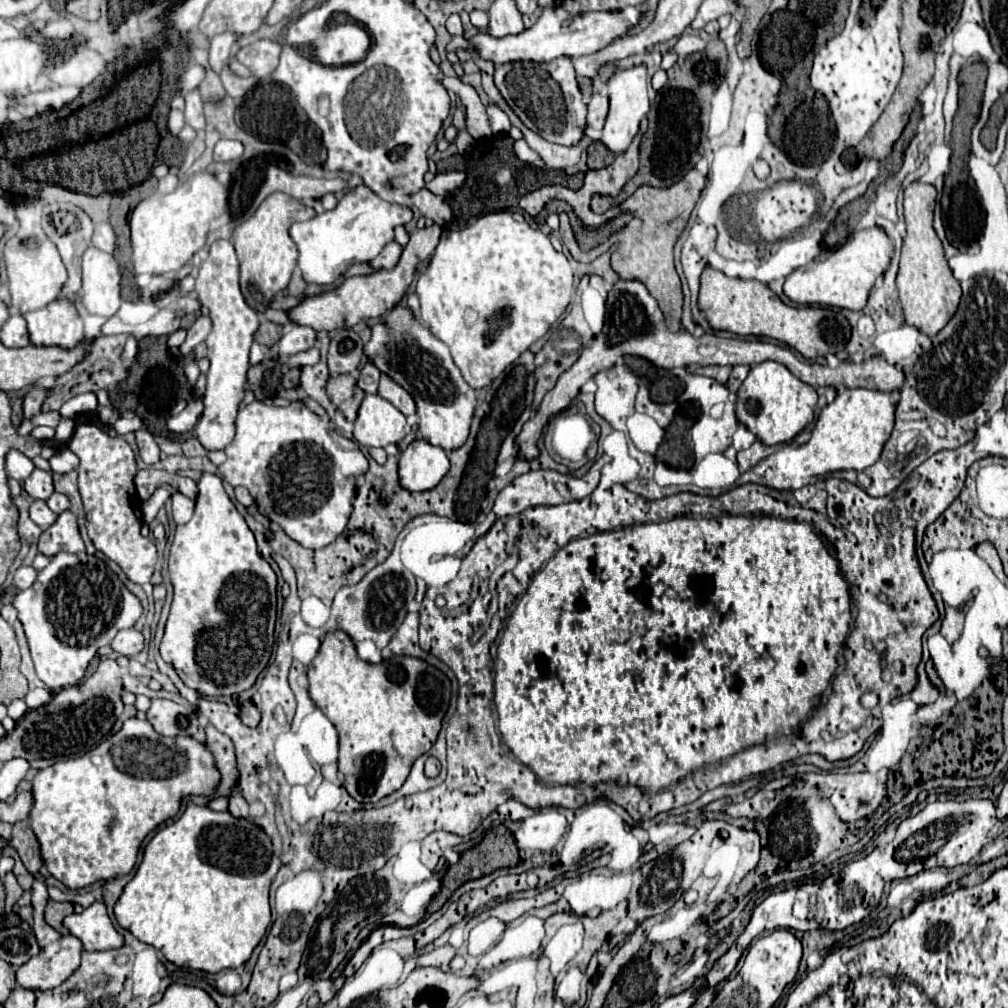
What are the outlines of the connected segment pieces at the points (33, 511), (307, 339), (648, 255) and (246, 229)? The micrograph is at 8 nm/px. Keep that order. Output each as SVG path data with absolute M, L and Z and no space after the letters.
M34 501L32 505L30 505L30 519L36 523L36 525L40 525L42 529L46 529L46 527L50 527L54 521L56 521L56 513L54 511L50 511L50 507L44 503L44 501Z
M292 325L278 341L278 347L280 347L282 357L290 357L290 355L312 349L314 343L316 343L316 331L312 327Z
M692 169L692 183L682 179L680 183L666 189L656 189L656 187L636 189L636 193L628 197L626 205L618 205L612 213L604 213L604 217L600 217L602 223L622 211L632 213L632 221L628 223L628 227L618 231L608 243L608 245L616 243L616 251L612 253L612 267L620 277L640 279L648 287L650 295L658 301L664 313L670 331L680 331L682 327L680 317L682 317L682 301L684 301L680 277L674 267L674 243L678 241L680 233L686 227L702 187L704 187L704 175Z
M272 193L248 221L244 221L242 225L234 229L234 247L236 247L236 255L240 261L240 289L242 289L246 303L256 313L262 315L270 307L274 295L286 289L292 271L296 267L298 247L290 239L288 227L292 223L308 221L324 211L331 211L323 207L320 209L318 201L318 199L315 201L317 207L314 210L311 206L305 206L303 199L290 197L286 193Z

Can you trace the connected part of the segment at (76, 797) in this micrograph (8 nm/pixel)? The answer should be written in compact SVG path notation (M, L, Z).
M128 719L124 727L108 741L82 757L58 760L52 767L36 773L32 781L34 807L30 811L30 827L40 843L42 861L48 873L62 881L68 889L82 889L96 881L116 875L128 875L136 863L144 837L160 823L172 819L184 797L212 797L220 785L220 771L208 747L192 737L158 735L148 721Z

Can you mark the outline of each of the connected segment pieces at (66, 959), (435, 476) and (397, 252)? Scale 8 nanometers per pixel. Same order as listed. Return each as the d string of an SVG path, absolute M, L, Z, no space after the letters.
M35 878L32 883L32 907L34 907L34 927L32 929L34 929L36 941L40 945L40 953L34 955L28 963L24 963L22 967L16 969L16 981L18 981L18 985L22 985L26 989L32 989L32 991L58 987L58 985L62 985L80 967L80 953L82 953L80 939L74 937L74 935L60 935L50 925L46 925L46 921L44 921L46 901L48 901L46 884L44 880Z
M414 441L402 453L398 463L398 479L406 491L430 491L448 473L450 463L440 447L428 445L424 441Z
M392 241L392 243L388 243L388 245L380 251L380 255L378 255L376 259L370 261L370 265L372 265L374 269L392 269L392 267L398 263L400 255L402 255L402 247L400 247L396 241Z

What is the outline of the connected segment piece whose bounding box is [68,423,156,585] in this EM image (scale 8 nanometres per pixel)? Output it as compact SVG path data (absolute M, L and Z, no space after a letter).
M90 423L76 427L68 447L80 459L78 487L86 511L88 537L98 551L102 551L124 569L130 581L140 585L148 583L156 565L156 545L140 533L142 503L132 481L136 475L134 451L122 437L110 437Z

